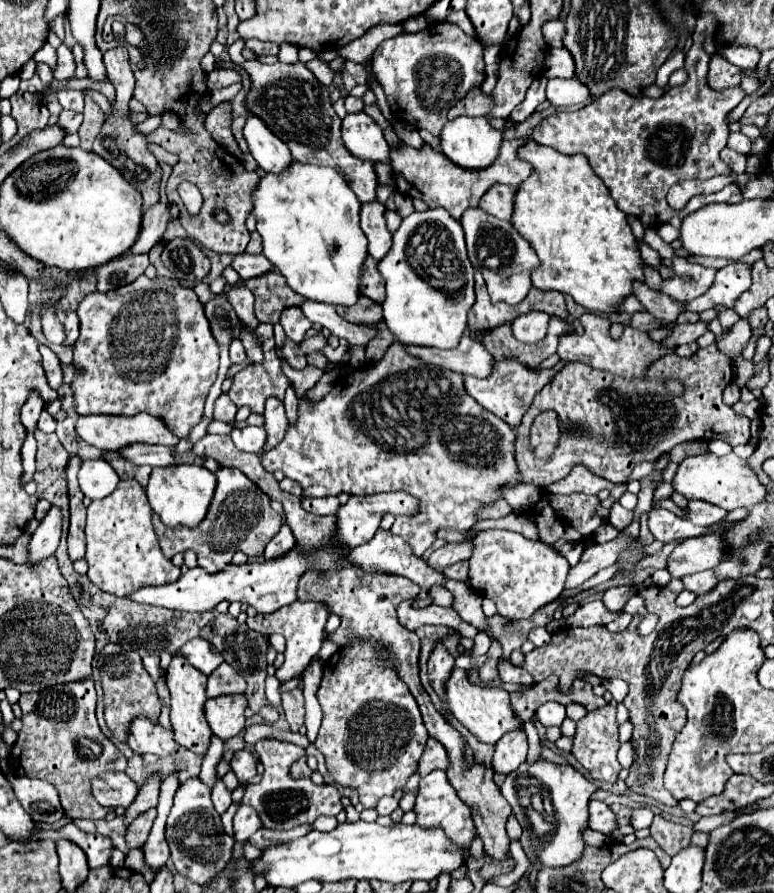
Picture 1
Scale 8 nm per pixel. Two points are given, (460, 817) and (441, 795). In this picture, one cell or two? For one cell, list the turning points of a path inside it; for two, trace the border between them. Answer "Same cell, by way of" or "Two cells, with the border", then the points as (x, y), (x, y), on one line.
Same cell, by way of (452, 800)

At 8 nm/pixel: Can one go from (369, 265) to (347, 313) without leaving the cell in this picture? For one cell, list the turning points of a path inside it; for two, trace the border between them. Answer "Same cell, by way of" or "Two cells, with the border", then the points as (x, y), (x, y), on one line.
Two cells, with the border (359, 294), (366, 295), (366, 297), (369, 297), (370, 299), (373, 299), (374, 301), (377, 301), (378, 303), (382, 304)

